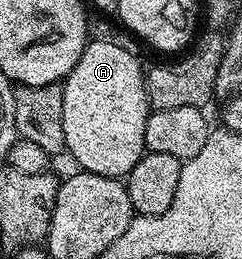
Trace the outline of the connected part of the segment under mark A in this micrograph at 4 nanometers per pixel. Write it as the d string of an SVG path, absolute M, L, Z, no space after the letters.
M111 40L107 42L87 41L80 60L76 60L76 68L61 83L64 96L64 140L66 150L87 174L108 176L119 180L136 168L136 164L147 153L144 144L144 128L148 124L148 116L152 109L146 99L146 75L144 66L138 63L138 58L130 50L121 46L122 42Z

